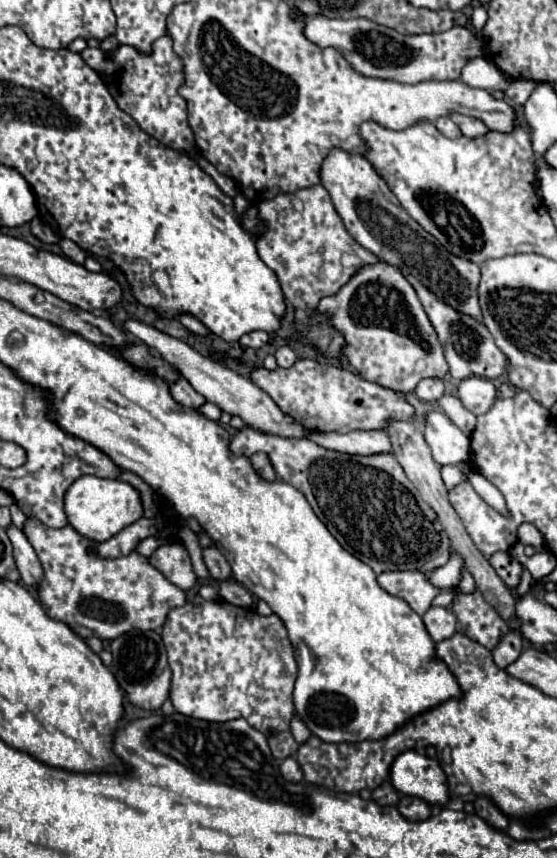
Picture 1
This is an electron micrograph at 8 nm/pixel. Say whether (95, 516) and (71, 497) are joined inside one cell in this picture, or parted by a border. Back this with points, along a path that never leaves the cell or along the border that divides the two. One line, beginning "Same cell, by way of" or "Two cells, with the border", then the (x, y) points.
Same cell, by way of (76, 509)

